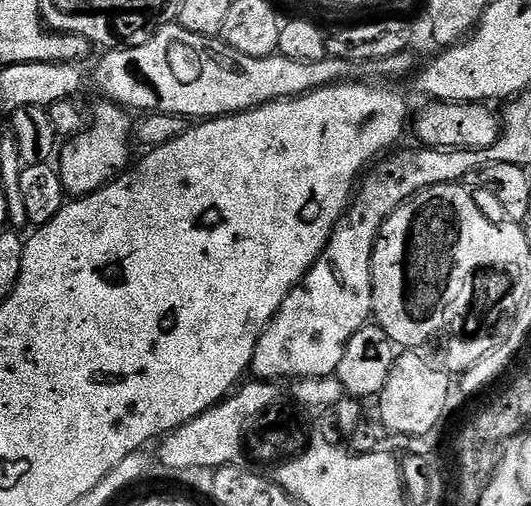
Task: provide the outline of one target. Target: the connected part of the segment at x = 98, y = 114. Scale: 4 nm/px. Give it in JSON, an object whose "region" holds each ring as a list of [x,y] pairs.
{"region":[[[105,103],[105,104],[106,105],[100,105],[97,107],[97,109],[94,109],[94,114],[88,128],[85,129],[84,132],[79,133],[78,136],[71,138],[71,140],[69,140],[67,144],[65,144],[65,145],[68,145],[65,147],[65,149],[63,146],[63,148],[59,150],[58,162],[60,161],[60,165],[58,164],[58,172],[59,172],[60,178],[62,179],[62,183],[64,184],[65,194],[71,195],[73,198],[85,197],[87,193],[96,193],[99,191],[99,189],[103,189],[105,185],[112,184],[112,182],[115,181],[116,178],[119,177],[121,173],[125,172],[125,170],[129,168],[130,162],[133,160],[132,149],[130,146],[128,146],[128,137],[130,141],[130,136],[133,134],[133,131],[134,131],[133,118],[131,119],[128,118],[128,117],[131,117],[129,110],[113,103]]]}

